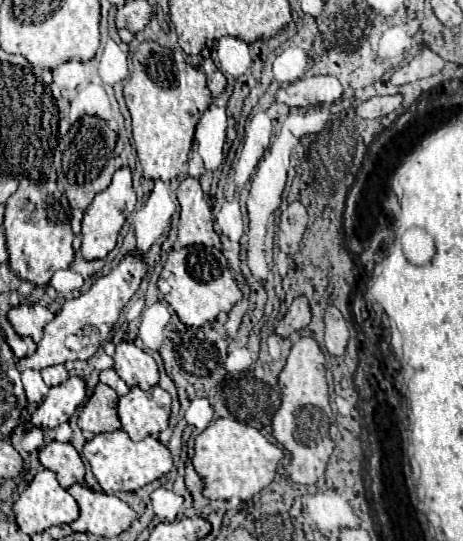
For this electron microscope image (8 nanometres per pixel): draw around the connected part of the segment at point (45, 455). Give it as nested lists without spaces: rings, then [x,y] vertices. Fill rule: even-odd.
[[[52,441],[40,449],[40,463],[56,473],[60,485],[68,489],[74,483],[84,483],[84,463],[70,443]]]

